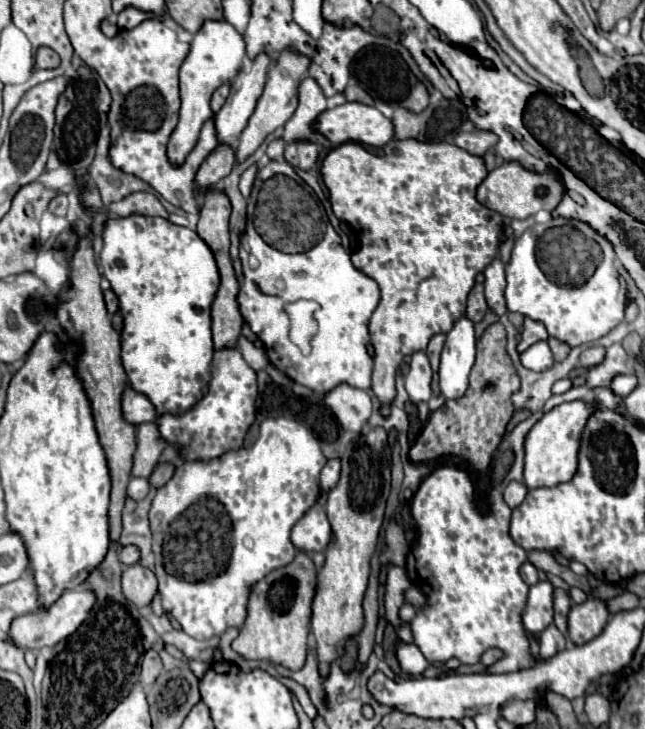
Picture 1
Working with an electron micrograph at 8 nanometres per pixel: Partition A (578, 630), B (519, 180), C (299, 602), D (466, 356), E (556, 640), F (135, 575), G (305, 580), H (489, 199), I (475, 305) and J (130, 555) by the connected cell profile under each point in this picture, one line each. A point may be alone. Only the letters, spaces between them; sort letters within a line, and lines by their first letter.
A
B H
C G
D
E
F
I
J

